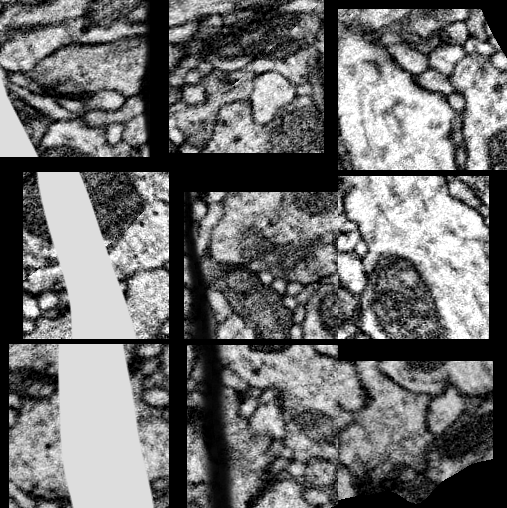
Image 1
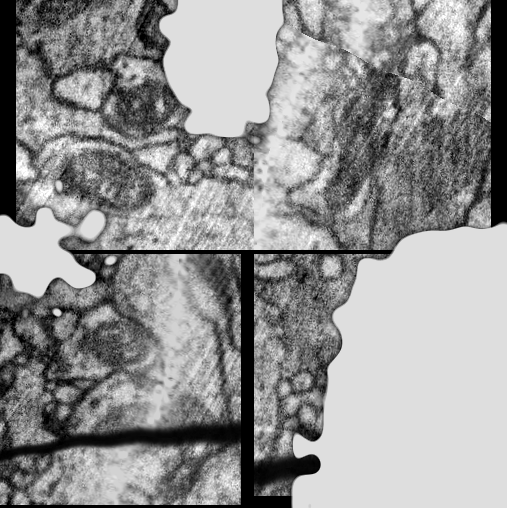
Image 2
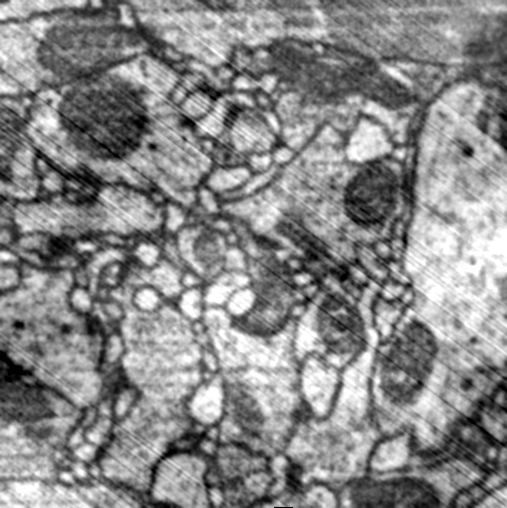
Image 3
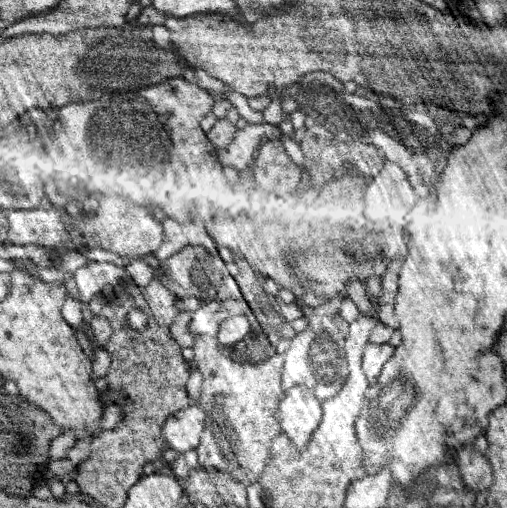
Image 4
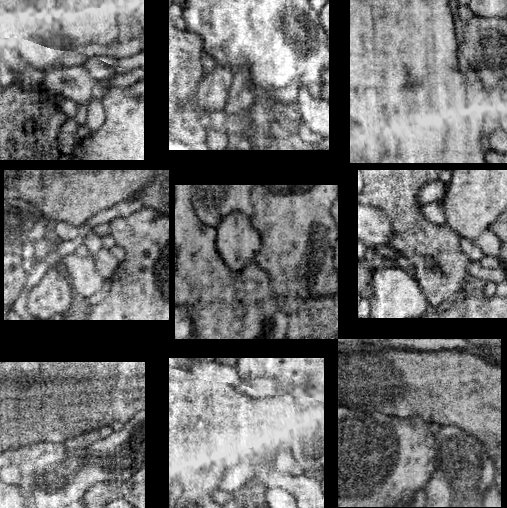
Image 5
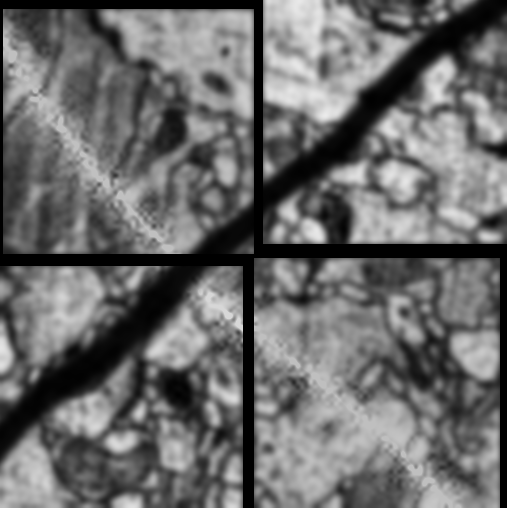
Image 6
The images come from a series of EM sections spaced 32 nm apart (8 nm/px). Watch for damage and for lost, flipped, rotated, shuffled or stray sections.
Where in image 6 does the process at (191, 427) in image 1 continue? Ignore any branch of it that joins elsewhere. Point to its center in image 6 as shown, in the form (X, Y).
(331, 435)

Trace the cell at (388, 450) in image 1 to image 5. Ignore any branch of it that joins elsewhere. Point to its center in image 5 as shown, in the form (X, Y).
(227, 310)

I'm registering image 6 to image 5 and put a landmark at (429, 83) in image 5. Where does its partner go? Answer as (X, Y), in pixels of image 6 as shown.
(320, 84)

